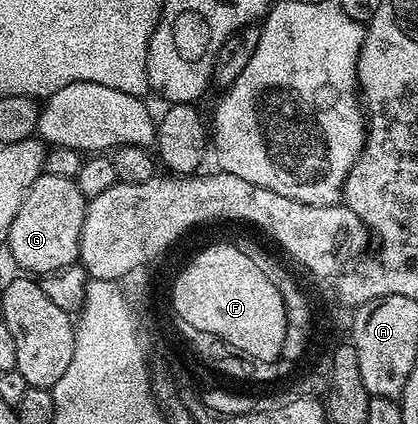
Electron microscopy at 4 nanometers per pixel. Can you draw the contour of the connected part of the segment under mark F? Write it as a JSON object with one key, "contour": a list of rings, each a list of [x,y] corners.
{"contour":[[[212,247],[212,251],[204,251],[188,271],[184,271],[184,279],[176,283],[176,307],[180,307],[182,319],[188,323],[196,323],[196,327],[204,327],[204,331],[216,331],[216,335],[224,335],[224,339],[232,339],[236,347],[244,347],[244,351],[252,351],[252,355],[260,355],[260,359],[269,359],[275,364],[282,353],[282,341],[286,337],[286,309],[282,305],[282,293],[274,289],[270,277],[266,273],[260,275],[240,251],[232,251],[232,247]]]}

